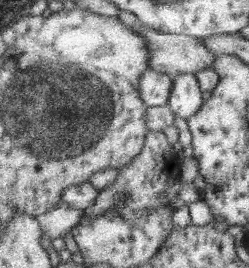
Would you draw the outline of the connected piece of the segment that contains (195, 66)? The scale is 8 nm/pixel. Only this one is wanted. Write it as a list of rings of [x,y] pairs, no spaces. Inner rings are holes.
[[[138,23],[133,27],[139,36],[148,40],[149,52],[153,53],[151,68],[175,77],[181,73],[196,75],[214,67],[217,57],[201,38],[182,34],[157,33]]]

